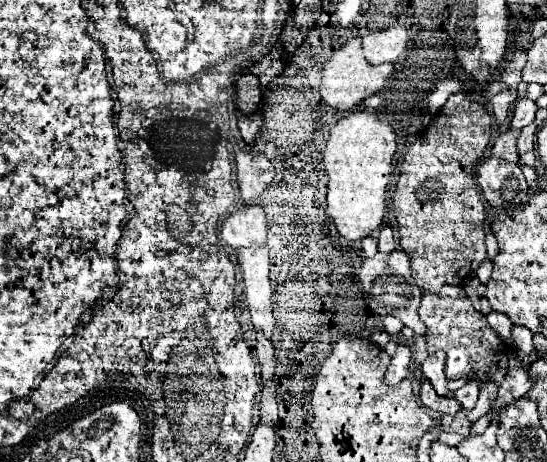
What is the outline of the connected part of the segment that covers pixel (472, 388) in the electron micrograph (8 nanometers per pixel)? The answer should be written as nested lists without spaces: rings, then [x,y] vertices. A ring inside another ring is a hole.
[[[473,380],[465,386],[461,386],[457,392],[455,392],[455,398],[461,406],[465,406],[465,410],[471,410],[475,408],[477,404],[477,398],[479,398],[479,384],[473,384]]]

